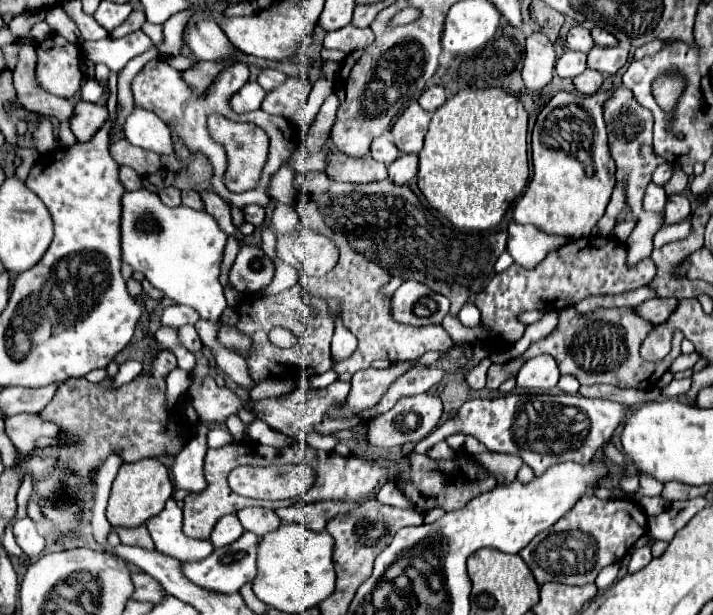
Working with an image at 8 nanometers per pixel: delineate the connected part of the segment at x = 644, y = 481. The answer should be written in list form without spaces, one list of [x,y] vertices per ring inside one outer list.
[[[640,475],[640,489],[638,489],[638,493],[634,493],[632,497],[638,501],[640,497],[654,497],[654,495],[660,495],[660,491],[664,489],[664,483],[660,483],[660,481],[656,481],[656,479],[652,479],[650,475]]]

